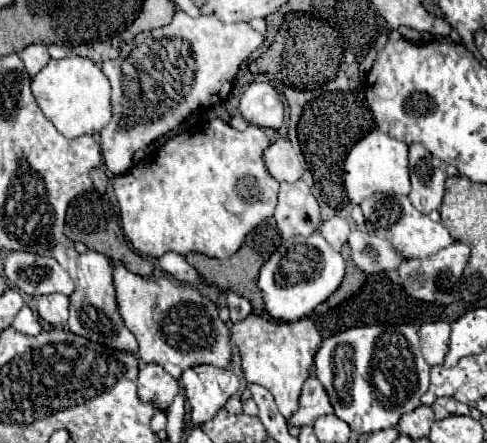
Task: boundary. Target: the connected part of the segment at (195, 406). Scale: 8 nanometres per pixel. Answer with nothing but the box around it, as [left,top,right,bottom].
[181,364,241,424]

